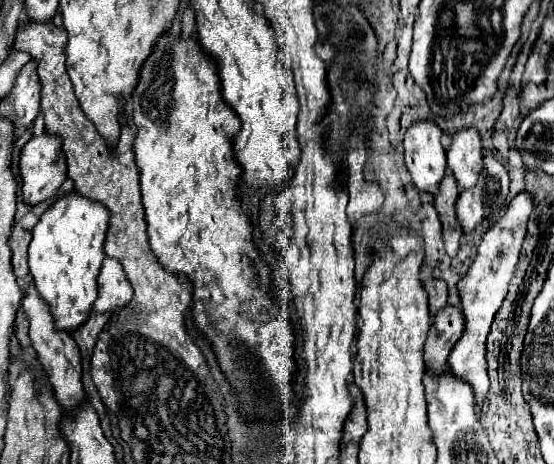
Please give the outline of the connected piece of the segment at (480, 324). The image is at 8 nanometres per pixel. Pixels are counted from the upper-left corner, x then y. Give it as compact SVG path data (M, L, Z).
M526 192L518 194L510 202L506 214L482 236L482 242L478 246L478 254L472 266L468 268L466 276L458 282L460 302L466 316L466 330L464 330L464 336L458 340L458 344L452 348L448 356L448 366L452 368L454 376L470 382L470 386L474 388L478 406L482 406L488 394L488 386L490 386L488 374L486 374L486 336L490 332L494 314L500 310L502 300L506 298L506 292L508 292L508 284L514 276L514 268L516 268L518 254L526 236L526 224L528 224L528 216L532 208L534 208L534 202L530 194Z

